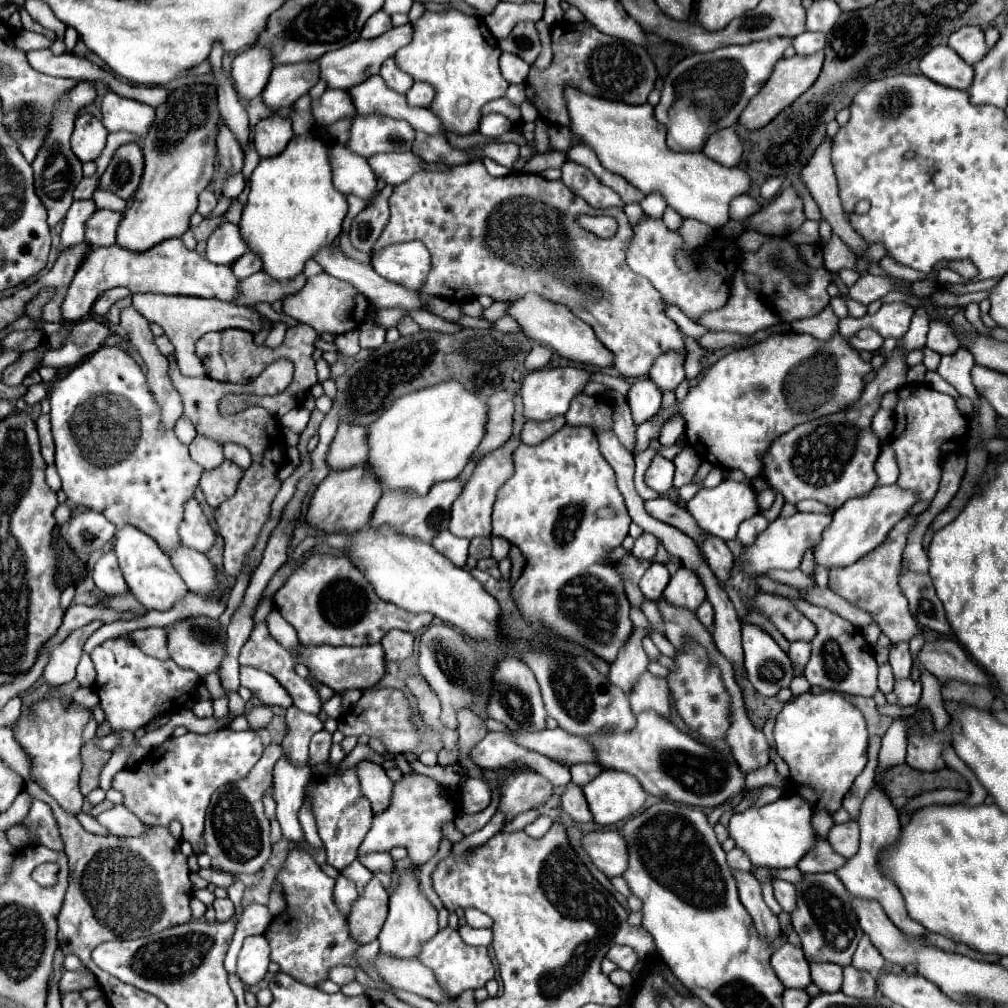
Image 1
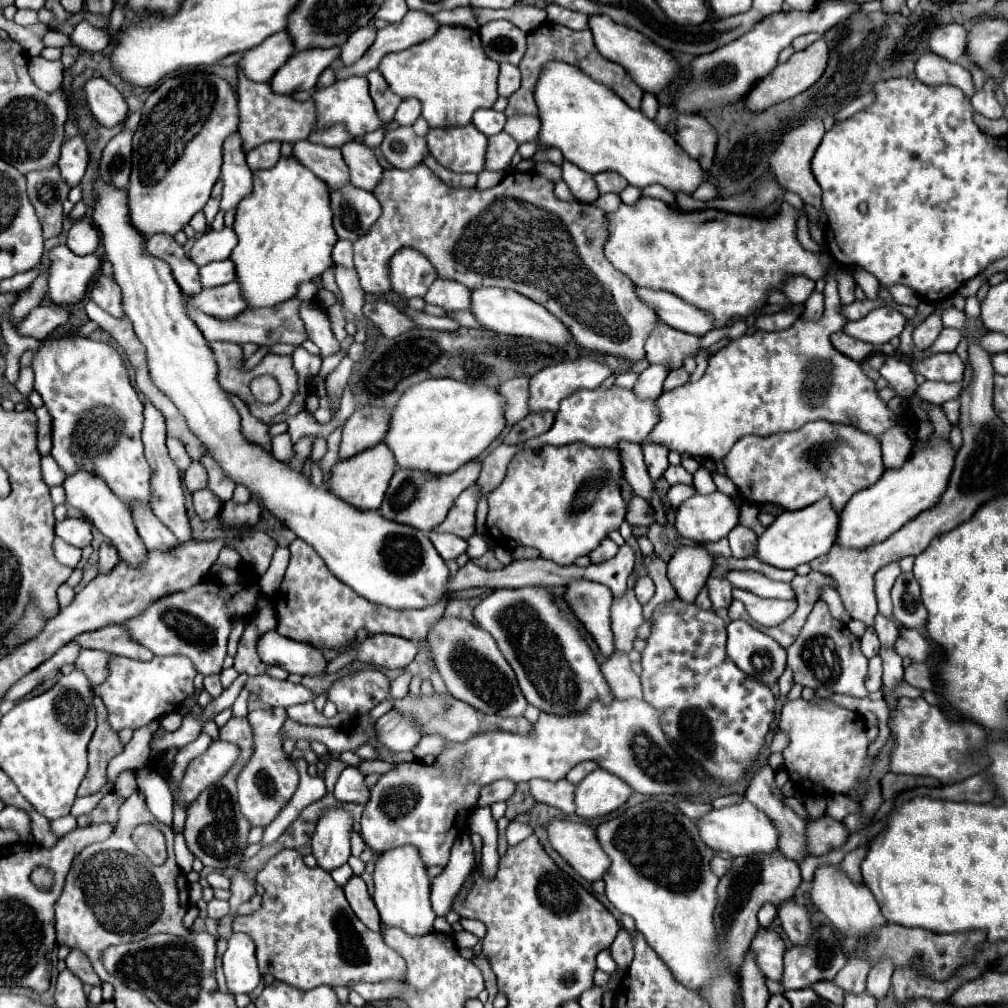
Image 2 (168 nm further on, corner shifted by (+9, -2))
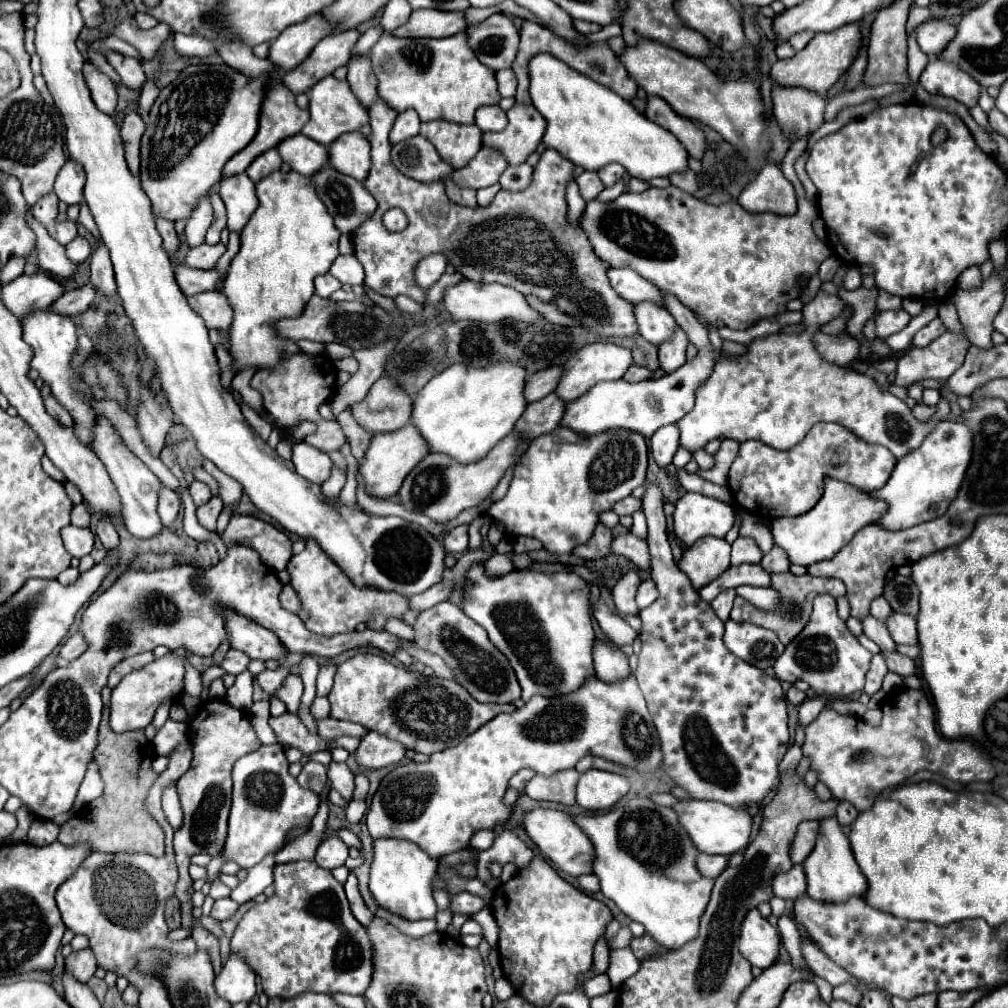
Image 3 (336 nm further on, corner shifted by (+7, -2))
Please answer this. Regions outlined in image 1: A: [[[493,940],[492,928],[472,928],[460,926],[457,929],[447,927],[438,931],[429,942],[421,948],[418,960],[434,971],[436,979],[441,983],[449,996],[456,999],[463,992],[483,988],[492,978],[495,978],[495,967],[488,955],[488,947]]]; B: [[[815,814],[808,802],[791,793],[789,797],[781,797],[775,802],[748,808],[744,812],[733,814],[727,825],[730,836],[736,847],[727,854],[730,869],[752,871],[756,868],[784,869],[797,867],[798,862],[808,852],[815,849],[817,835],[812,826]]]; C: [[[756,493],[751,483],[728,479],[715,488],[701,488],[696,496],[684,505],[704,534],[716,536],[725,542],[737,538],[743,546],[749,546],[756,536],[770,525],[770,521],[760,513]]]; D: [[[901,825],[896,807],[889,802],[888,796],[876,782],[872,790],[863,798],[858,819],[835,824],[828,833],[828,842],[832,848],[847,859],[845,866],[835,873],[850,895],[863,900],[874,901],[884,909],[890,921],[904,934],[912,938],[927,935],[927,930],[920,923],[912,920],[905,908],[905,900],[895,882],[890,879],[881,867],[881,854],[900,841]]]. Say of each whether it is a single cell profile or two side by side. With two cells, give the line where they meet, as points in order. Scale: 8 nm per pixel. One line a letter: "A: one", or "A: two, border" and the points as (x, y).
A: two, border (457, 929), (459, 935), (470, 945), (485, 945), (487, 947)
B: two, border (736, 846), (749, 857), (750, 863), (754, 868)
C: two, border (759, 513), (747, 517), (737, 527), (737, 537)
D: two, border (857, 819), (859, 830), (858, 848), (847, 859)

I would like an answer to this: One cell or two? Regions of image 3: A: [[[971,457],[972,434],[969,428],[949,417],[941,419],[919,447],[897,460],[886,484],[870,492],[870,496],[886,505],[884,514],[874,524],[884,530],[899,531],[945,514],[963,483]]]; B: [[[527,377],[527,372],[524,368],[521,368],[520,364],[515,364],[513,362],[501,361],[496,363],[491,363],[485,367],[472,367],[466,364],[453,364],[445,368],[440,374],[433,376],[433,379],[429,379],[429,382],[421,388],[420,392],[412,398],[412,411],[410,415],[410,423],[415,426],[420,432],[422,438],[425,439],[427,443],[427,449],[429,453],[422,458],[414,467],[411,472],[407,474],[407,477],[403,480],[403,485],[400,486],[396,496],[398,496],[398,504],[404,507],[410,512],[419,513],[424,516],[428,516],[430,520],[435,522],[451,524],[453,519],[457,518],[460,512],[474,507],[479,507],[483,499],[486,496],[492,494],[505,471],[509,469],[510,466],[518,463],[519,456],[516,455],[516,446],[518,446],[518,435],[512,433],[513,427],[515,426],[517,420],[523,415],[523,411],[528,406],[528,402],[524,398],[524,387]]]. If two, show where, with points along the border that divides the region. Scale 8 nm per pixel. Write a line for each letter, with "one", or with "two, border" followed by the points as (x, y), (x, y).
A: one
B: two, border (511, 433), (502, 438), (480, 459), (469, 463), (460, 463), (443, 453), (429, 453)

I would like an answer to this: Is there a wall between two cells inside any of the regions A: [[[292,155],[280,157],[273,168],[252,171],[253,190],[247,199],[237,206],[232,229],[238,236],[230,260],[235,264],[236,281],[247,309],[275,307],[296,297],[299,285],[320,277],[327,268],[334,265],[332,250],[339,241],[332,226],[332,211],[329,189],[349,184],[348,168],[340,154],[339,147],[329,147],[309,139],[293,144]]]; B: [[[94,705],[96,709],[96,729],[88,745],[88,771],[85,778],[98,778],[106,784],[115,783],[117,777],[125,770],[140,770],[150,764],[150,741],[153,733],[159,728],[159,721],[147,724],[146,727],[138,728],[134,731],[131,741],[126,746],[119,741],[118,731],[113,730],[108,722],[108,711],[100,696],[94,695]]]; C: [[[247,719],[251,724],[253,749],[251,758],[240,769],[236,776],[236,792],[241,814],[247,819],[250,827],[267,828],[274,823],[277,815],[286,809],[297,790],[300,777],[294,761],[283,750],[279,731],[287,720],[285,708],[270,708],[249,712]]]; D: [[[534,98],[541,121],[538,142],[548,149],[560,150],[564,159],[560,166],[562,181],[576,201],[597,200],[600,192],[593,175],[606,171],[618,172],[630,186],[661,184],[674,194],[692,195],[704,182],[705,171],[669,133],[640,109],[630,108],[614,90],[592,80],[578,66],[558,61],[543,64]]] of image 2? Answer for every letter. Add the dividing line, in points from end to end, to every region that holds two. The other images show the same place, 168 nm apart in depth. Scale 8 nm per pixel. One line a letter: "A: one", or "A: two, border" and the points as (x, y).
A: two, border (292, 154), (310, 169), (329, 188)
B: two, border (124, 746), (106, 765), (104, 778)
C: one
D: two, border (564, 161), (570, 161), (592, 175)

